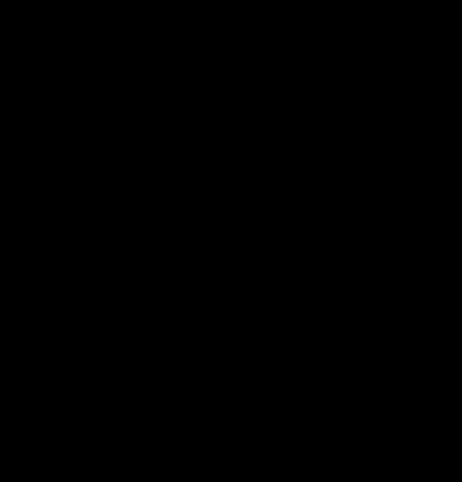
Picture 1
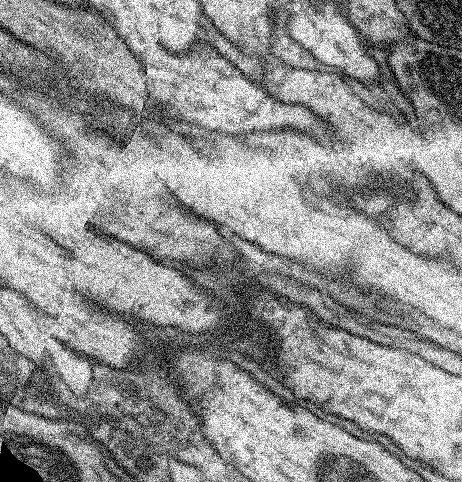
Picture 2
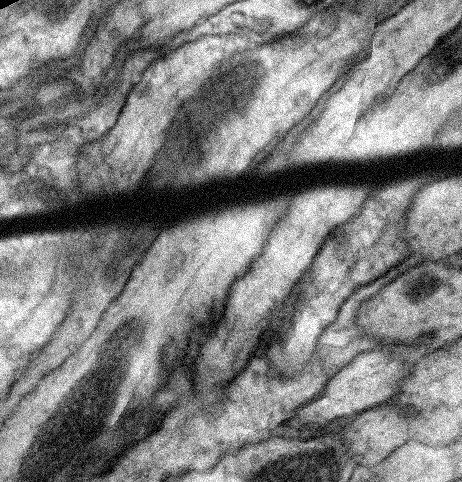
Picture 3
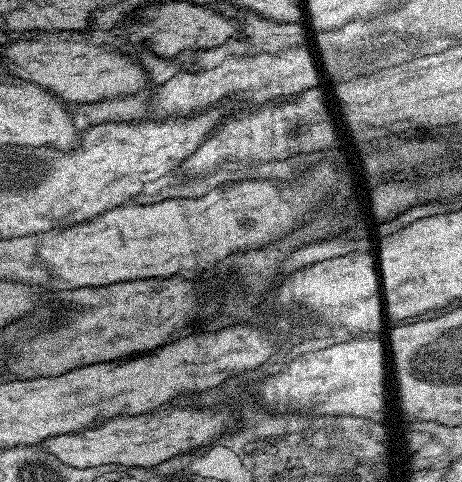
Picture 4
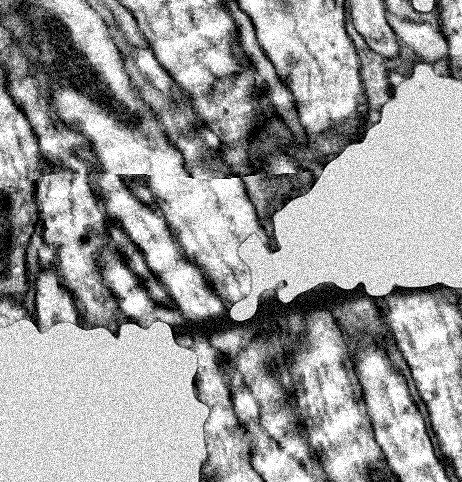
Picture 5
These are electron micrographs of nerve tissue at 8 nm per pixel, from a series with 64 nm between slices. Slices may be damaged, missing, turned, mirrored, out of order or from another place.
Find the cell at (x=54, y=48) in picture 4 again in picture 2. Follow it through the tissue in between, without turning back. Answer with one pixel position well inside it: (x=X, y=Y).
(x=235, y=0)

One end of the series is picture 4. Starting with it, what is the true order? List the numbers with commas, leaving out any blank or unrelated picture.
4, 2, 5, 3

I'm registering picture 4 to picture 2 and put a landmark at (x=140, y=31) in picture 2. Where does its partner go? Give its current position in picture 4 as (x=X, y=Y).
(x=27, y=132)

